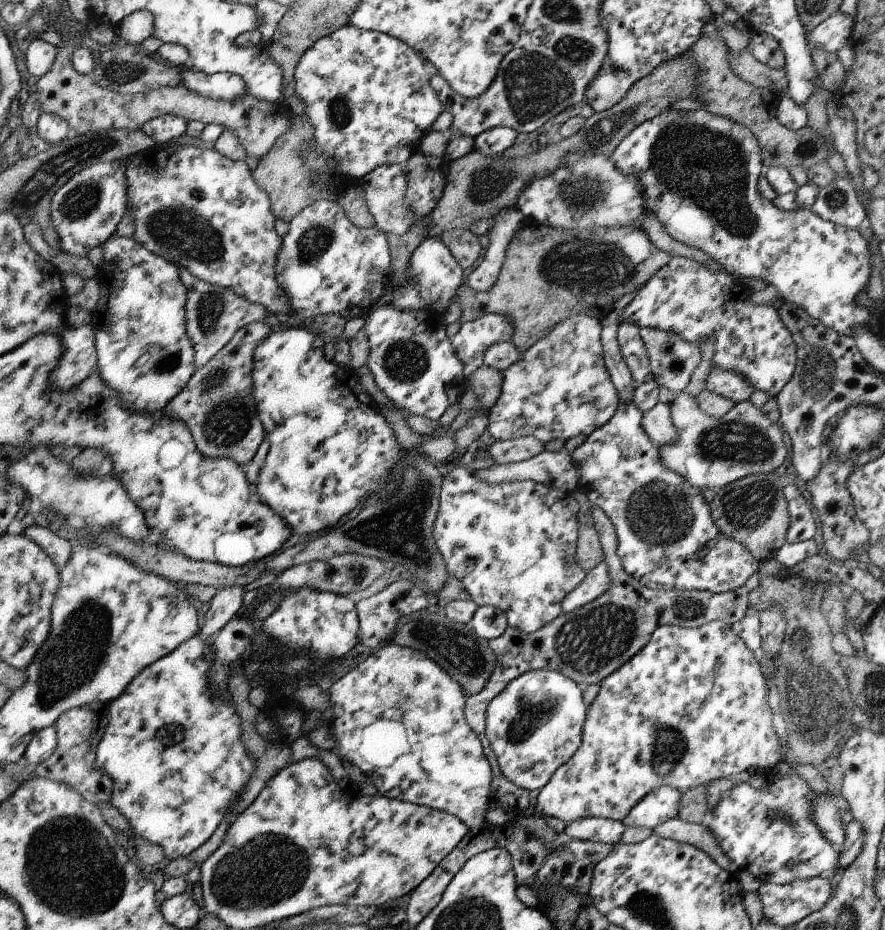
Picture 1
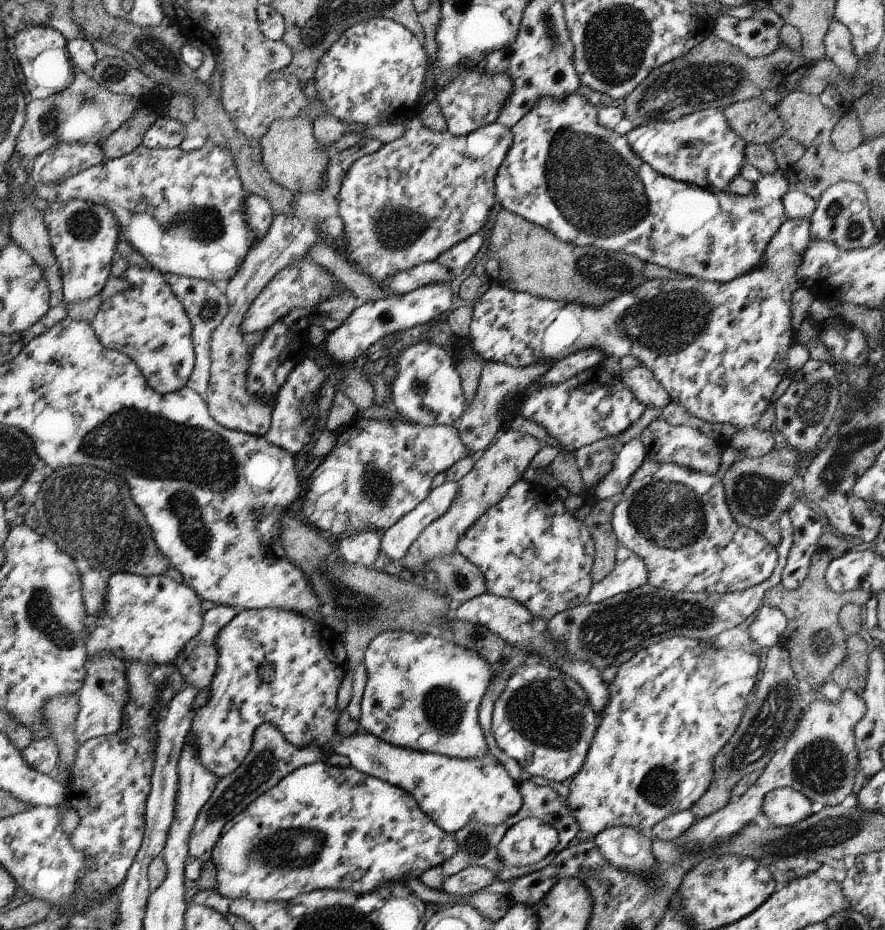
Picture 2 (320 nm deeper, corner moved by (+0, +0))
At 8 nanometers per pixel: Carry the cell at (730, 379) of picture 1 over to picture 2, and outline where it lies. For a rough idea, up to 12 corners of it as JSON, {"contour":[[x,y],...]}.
{"contour":[[787,219],[760,265],[646,279],[591,307],[495,282],[486,362],[633,356],[671,402],[752,428],[788,376],[812,240]]}

